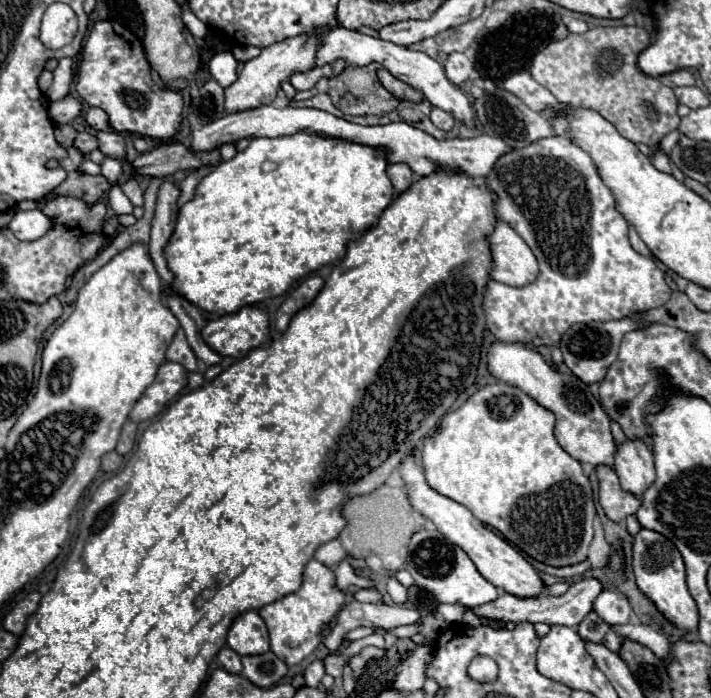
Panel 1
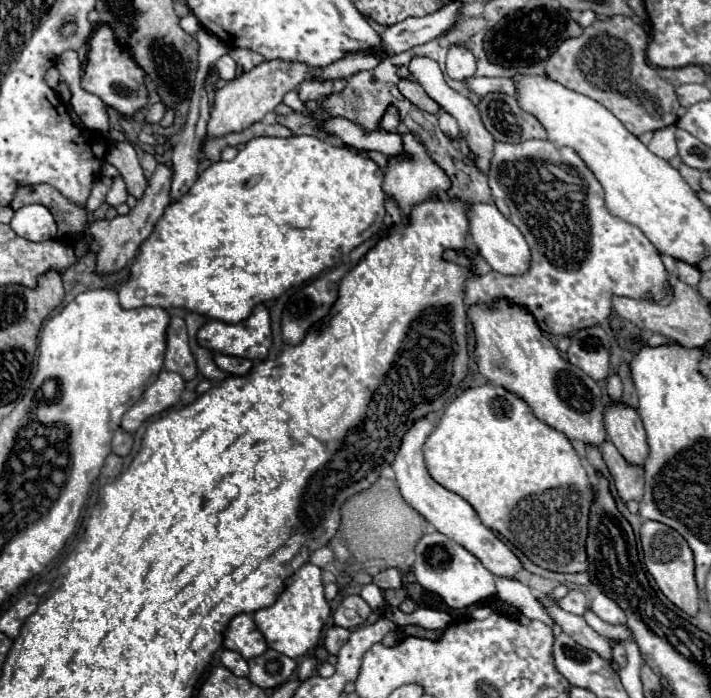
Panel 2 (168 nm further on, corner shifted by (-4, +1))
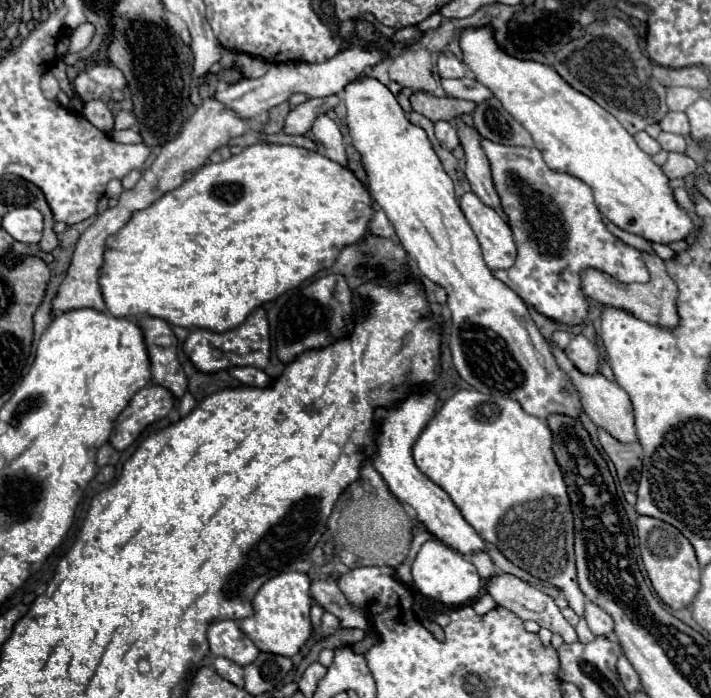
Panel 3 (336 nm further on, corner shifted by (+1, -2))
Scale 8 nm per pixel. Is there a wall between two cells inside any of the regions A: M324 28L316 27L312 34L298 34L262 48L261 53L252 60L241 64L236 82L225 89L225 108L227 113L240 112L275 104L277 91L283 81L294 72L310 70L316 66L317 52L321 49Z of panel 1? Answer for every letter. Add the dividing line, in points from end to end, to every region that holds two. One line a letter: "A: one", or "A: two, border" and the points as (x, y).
A: one

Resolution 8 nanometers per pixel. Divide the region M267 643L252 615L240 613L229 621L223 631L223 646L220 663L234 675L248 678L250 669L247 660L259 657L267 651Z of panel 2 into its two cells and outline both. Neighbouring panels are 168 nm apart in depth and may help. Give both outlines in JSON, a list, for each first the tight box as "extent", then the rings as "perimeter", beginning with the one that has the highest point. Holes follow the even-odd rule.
[{"extent":[222,613,267,659],"perimeter":[[[240,613],[229,621],[223,631],[222,648],[236,651],[243,659],[259,657],[267,651],[267,643],[259,628],[255,626],[252,615]]]},{"extent":[220,648,250,678],"perimeter":[[[222,648],[220,651],[220,659],[220,663],[229,669],[229,671],[232,671],[234,675],[248,678],[250,669],[247,660],[243,659],[239,653]]]}]

